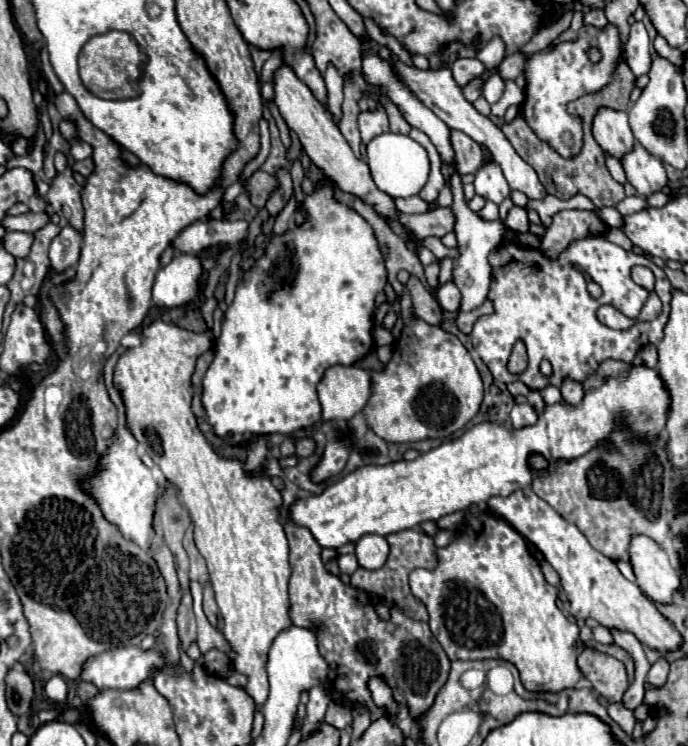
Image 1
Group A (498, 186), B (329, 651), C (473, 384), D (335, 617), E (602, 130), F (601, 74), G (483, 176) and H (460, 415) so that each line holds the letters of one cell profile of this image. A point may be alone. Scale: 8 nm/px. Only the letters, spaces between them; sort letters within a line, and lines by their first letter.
A G
B D
C H
E
F

